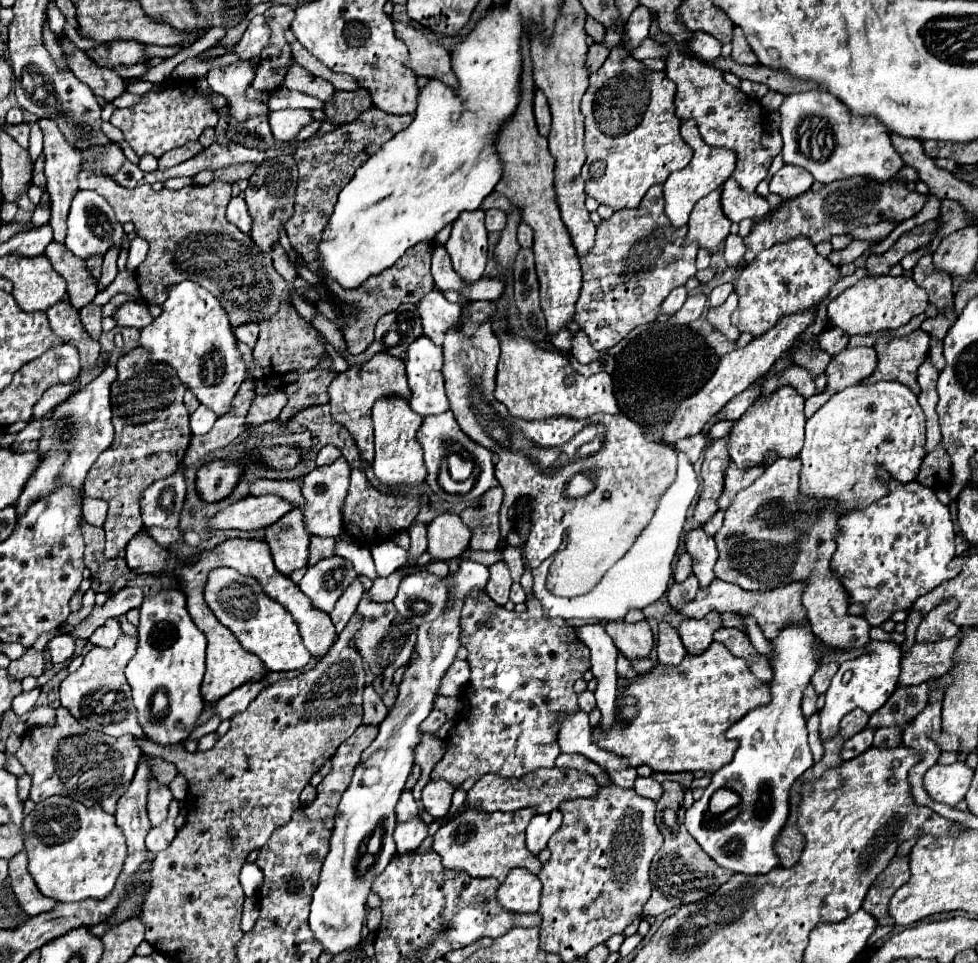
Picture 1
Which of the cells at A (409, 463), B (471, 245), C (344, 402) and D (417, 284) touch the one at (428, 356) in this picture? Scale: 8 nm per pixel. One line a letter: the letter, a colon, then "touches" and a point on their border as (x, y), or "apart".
A: touches (414, 410)
B: apart
C: touches (407, 379)
D: apart

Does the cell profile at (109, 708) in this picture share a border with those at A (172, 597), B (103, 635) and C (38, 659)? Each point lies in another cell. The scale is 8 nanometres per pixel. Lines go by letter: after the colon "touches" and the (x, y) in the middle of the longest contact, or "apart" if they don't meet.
A: touches (131, 689)
B: touches (112, 646)
C: apart

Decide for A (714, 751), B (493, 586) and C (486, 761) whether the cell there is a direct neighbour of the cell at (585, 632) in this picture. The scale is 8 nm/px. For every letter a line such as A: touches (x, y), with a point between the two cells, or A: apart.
A: touches (608, 730)
B: apart
C: touches (586, 647)

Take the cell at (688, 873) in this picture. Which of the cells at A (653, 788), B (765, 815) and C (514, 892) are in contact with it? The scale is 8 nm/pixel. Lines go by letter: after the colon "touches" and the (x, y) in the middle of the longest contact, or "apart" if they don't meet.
A: touches (661, 793)
B: touches (690, 833)
C: apart

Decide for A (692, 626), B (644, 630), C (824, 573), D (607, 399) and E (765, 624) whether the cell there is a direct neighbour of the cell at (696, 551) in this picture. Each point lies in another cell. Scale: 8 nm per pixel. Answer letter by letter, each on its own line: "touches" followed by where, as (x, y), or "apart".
A: apart
B: apart
C: touches (717, 556)
D: apart
E: touches (707, 585)

